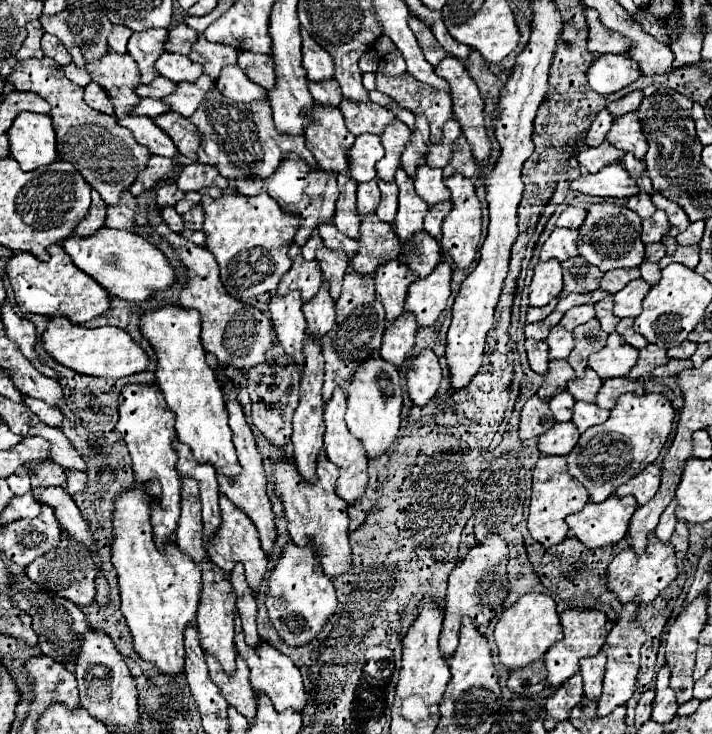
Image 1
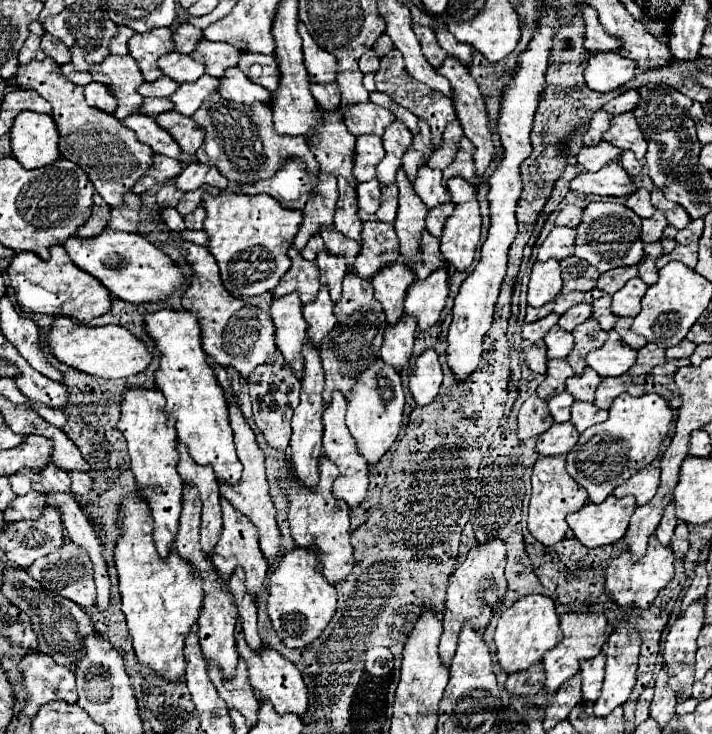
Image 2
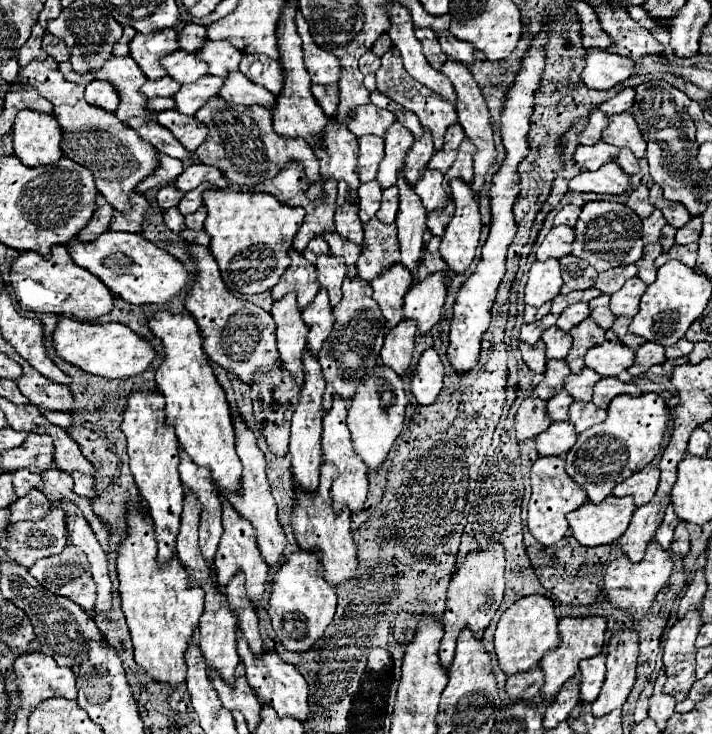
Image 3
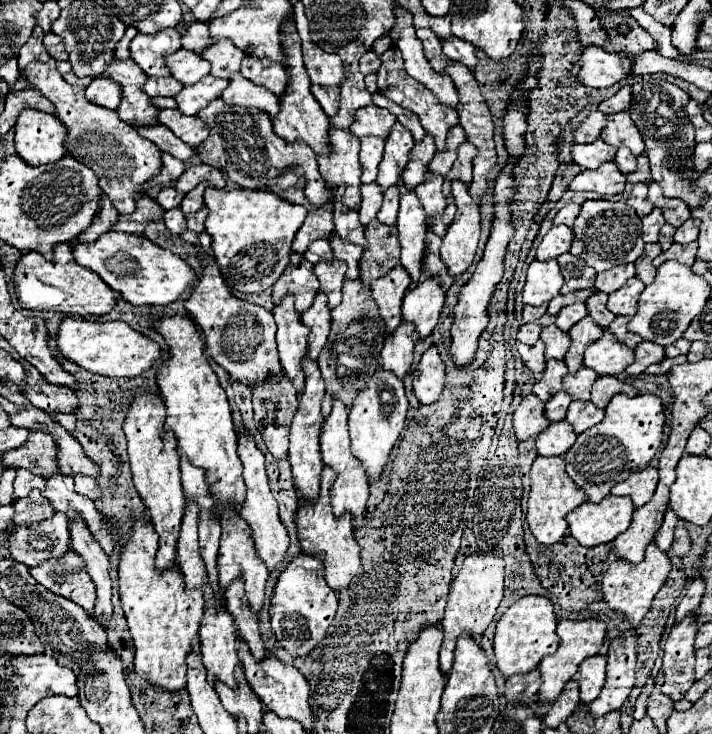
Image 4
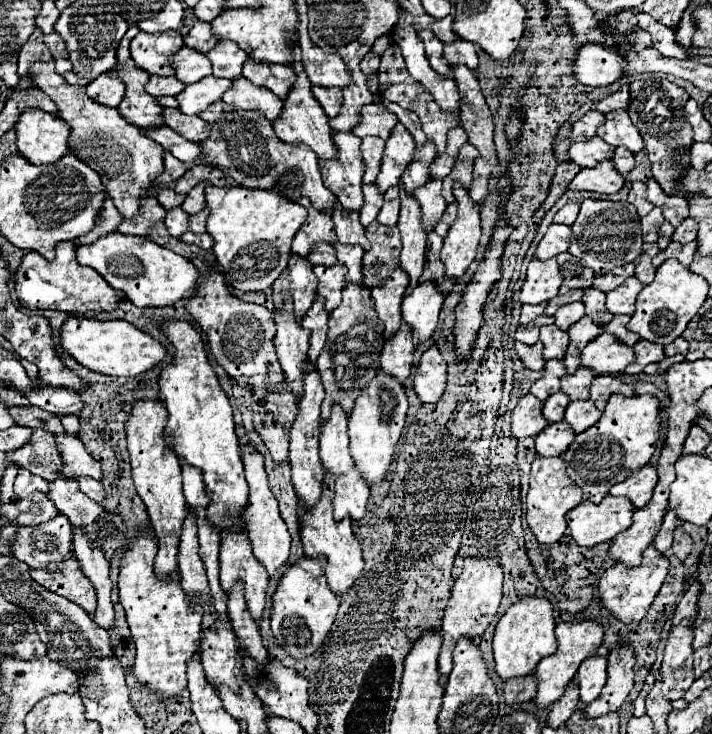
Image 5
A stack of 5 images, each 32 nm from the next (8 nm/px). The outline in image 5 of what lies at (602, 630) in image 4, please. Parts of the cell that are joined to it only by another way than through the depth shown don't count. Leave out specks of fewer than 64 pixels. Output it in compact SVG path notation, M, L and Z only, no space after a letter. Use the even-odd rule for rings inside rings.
M578 622L578 624L558 624L556 626L556 640L558 640L558 650L552 654L552 656L546 656L538 662L536 670L534 670L534 676L538 680L538 690L536 690L536 698L534 698L534 704L538 708L546 708L550 704L554 704L566 690L568 682L574 678L578 666L594 656L598 652L598 648L602 646L602 636L604 636L604 630L600 624L596 622Z

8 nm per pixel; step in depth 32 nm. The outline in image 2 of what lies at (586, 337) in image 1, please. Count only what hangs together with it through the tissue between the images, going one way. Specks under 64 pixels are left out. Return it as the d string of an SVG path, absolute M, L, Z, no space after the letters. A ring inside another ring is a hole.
M588 318L584 324L580 324L572 330L572 336L574 336L574 348L572 348L572 352L568 354L566 360L572 366L572 370L580 374L586 366L586 362L584 362L586 354L590 350L600 348L606 342L606 332L598 326L596 320Z

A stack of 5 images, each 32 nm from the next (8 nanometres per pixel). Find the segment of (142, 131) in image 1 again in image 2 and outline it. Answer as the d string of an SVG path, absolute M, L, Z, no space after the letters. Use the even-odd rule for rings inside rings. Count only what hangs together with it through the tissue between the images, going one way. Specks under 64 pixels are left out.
M140 114L128 116L126 120L122 120L122 124L134 130L138 140L148 144L156 154L164 154L170 158L180 158L184 154L180 152L180 146L176 144L176 140L172 140L172 136L164 132L164 128L160 128L150 116L140 116Z

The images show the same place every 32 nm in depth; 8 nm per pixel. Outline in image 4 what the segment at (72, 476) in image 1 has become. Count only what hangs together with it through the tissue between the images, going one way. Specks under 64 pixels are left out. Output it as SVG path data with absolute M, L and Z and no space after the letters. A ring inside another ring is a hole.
M74 476L74 482L76 482L76 490L80 492L80 494L86 494L88 498L92 498L92 500L100 500L102 498L102 490L98 488L98 484L96 484L96 480L94 478L88 478L88 476Z

